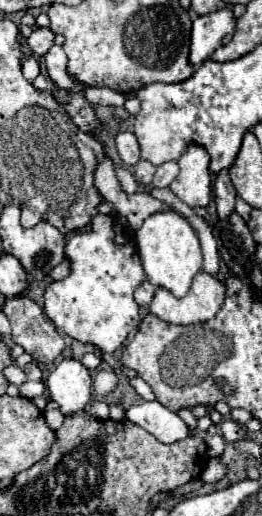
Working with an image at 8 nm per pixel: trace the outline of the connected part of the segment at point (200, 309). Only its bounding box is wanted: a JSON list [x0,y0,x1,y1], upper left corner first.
[148,272,224,324]

